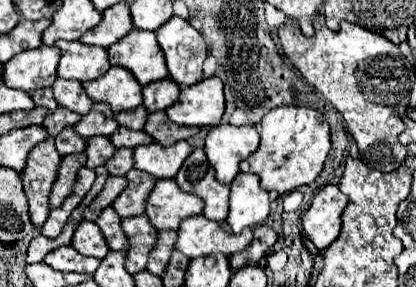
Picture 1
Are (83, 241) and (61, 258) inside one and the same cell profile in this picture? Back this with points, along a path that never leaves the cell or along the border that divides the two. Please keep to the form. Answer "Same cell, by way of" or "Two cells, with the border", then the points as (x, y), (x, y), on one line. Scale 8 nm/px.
Two cells, with the border (71, 246), (74, 247), (74, 249), (76, 249), (77, 252), (83, 253), (84, 255), (90, 257), (97, 257), (101, 260)

